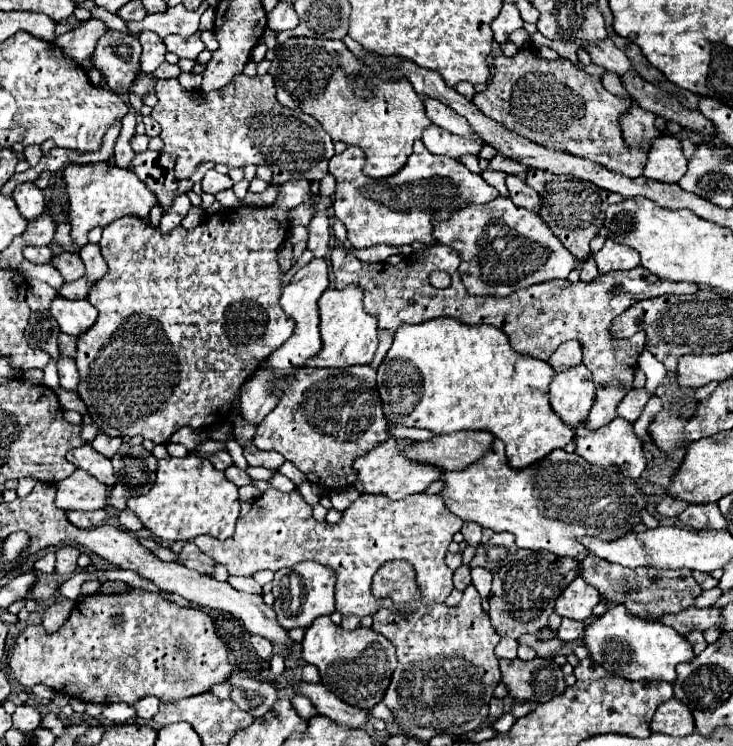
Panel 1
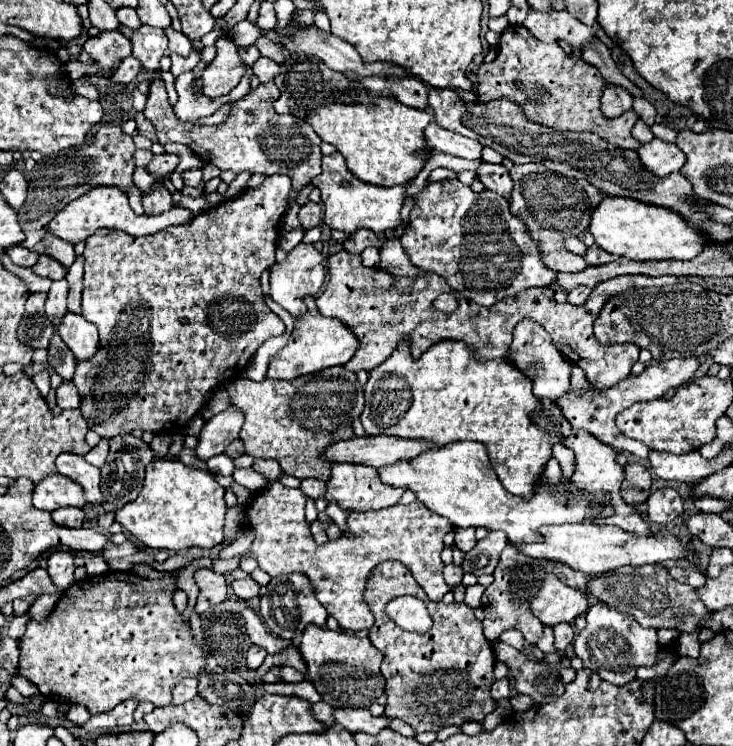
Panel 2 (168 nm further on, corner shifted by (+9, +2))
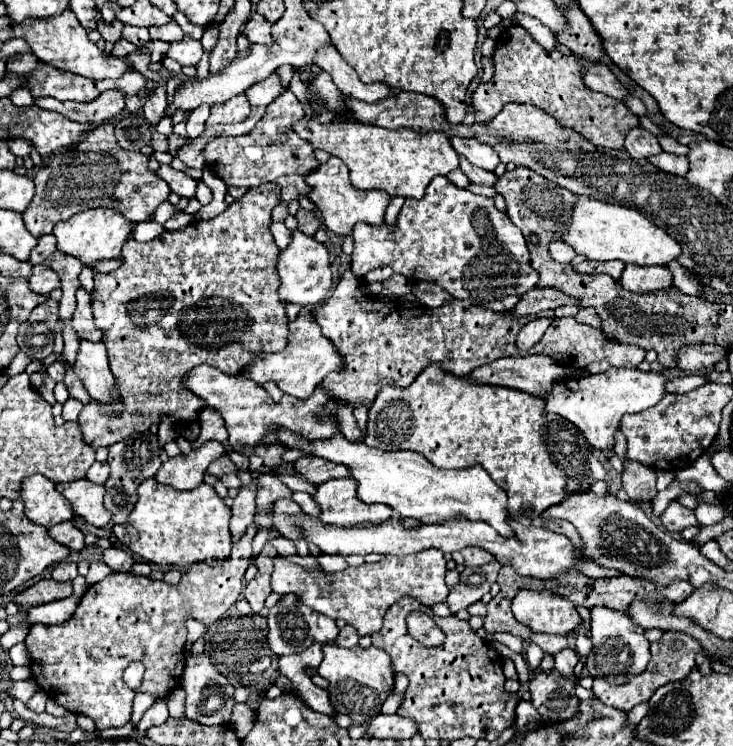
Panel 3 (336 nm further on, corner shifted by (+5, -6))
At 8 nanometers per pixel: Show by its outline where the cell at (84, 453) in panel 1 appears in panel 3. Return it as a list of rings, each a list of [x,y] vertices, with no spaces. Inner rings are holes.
[[[88,479],[72,481],[72,483],[58,483],[56,491],[60,491],[72,505],[74,515],[84,517],[88,523],[96,527],[106,527],[112,519],[108,509],[104,509],[102,499],[104,499],[104,487],[96,485]]]

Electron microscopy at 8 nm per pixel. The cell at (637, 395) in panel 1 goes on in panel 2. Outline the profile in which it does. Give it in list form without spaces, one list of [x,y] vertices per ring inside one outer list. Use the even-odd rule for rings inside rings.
[[[678,357],[678,359],[670,359],[670,361],[664,361],[664,363],[650,363],[638,377],[630,375],[628,379],[620,381],[618,385],[610,387],[608,391],[604,393],[594,393],[590,387],[588,387],[588,393],[584,397],[576,397],[574,391],[570,389],[560,401],[560,409],[564,413],[564,417],[570,421],[572,427],[578,427],[578,429],[584,429],[588,433],[592,433],[594,437],[598,437],[602,443],[608,443],[612,445],[614,449],[618,451],[630,451],[632,455],[636,457],[648,457],[648,447],[640,441],[632,441],[628,439],[626,435],[622,435],[616,427],[616,415],[620,411],[624,411],[626,407],[638,403],[638,401],[650,401],[650,399],[660,399],[668,393],[668,389],[678,389],[686,383],[690,383],[696,373],[700,369],[700,361],[696,357]]]

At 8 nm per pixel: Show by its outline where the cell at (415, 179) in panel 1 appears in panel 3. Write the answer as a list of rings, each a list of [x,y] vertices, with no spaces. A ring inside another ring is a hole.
[[[330,157],[328,163],[316,167],[316,171],[310,171],[306,175],[306,181],[312,187],[312,191],[308,193],[308,199],[318,207],[326,227],[332,233],[346,237],[346,235],[352,233],[352,227],[358,221],[366,221],[366,223],[372,223],[372,225],[384,223],[384,211],[386,211],[386,205],[390,201],[388,193],[354,189],[352,183],[350,183],[350,177],[348,177],[348,167],[344,167],[344,163],[340,159]]]

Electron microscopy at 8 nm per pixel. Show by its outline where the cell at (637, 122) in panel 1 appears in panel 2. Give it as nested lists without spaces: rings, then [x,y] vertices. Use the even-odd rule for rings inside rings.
[[[606,85],[604,93],[602,93],[602,113],[612,119],[612,117],[620,117],[624,111],[632,109],[632,95],[628,91],[624,91],[622,87],[614,87],[614,85]]]

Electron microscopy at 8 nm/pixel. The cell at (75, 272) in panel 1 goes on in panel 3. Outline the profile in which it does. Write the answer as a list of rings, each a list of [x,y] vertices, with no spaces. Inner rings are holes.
[[[34,265],[28,285],[30,285],[30,291],[34,291],[38,295],[50,295],[52,289],[60,287],[60,279],[54,269],[50,269],[46,265]]]

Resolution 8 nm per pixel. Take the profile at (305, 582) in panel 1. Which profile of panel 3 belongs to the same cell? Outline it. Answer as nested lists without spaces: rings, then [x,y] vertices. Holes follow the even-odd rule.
[[[284,595],[280,603],[276,603],[268,613],[268,645],[276,657],[286,655],[286,649],[294,649],[294,653],[308,649],[312,643],[332,643],[338,635],[338,627],[334,619],[328,619],[326,615],[320,615],[312,611],[308,605],[304,605],[294,595]]]

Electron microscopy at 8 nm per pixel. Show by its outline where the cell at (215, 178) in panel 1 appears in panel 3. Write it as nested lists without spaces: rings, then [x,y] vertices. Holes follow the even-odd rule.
[[[160,165],[156,175],[160,179],[164,179],[168,183],[168,187],[174,193],[178,193],[180,197],[194,197],[194,193],[196,193],[196,179],[192,179],[190,175],[182,173],[182,171],[174,171],[170,165]]]

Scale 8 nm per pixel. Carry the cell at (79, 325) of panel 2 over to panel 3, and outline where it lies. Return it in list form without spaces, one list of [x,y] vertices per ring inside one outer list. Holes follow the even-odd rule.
[[[80,341],[74,373],[84,383],[90,397],[102,405],[104,415],[120,415],[124,411],[124,405],[120,405],[120,393],[114,375],[108,367],[104,343]]]

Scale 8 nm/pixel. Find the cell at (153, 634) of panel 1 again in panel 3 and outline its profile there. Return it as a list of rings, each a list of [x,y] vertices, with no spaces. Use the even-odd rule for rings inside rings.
[[[250,525],[222,565],[192,565],[182,575],[178,587],[132,573],[110,573],[84,593],[76,613],[66,623],[32,625],[26,645],[36,683],[68,711],[92,717],[96,729],[126,725],[132,713],[132,699],[138,691],[162,699],[178,687],[186,661],[186,619],[192,617],[209,627],[226,617],[238,601],[242,579],[252,559],[252,537],[256,531],[258,527]],[[132,661],[142,661],[146,667],[142,685],[136,691],[122,679],[124,669]]]

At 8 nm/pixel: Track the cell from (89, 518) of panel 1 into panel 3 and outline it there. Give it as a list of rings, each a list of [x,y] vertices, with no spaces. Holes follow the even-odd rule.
[[[72,521],[58,523],[56,527],[50,527],[48,533],[50,533],[50,537],[52,537],[56,543],[68,547],[68,549],[74,551],[74,553],[82,551],[82,547],[84,547],[84,535],[82,535],[82,531],[78,531],[78,529],[72,525]]]

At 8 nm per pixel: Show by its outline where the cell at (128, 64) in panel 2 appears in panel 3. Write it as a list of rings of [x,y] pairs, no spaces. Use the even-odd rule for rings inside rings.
[[[104,91],[98,99],[90,103],[78,103],[78,101],[66,101],[60,103],[54,97],[40,97],[34,101],[40,109],[56,111],[76,123],[106,123],[114,115],[118,115],[124,109],[124,95],[120,91]]]

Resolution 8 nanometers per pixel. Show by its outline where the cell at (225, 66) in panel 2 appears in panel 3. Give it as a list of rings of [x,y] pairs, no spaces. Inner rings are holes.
[[[246,95],[232,97],[230,101],[212,107],[212,113],[206,121],[206,125],[218,125],[218,123],[240,123],[250,115],[250,103]]]

